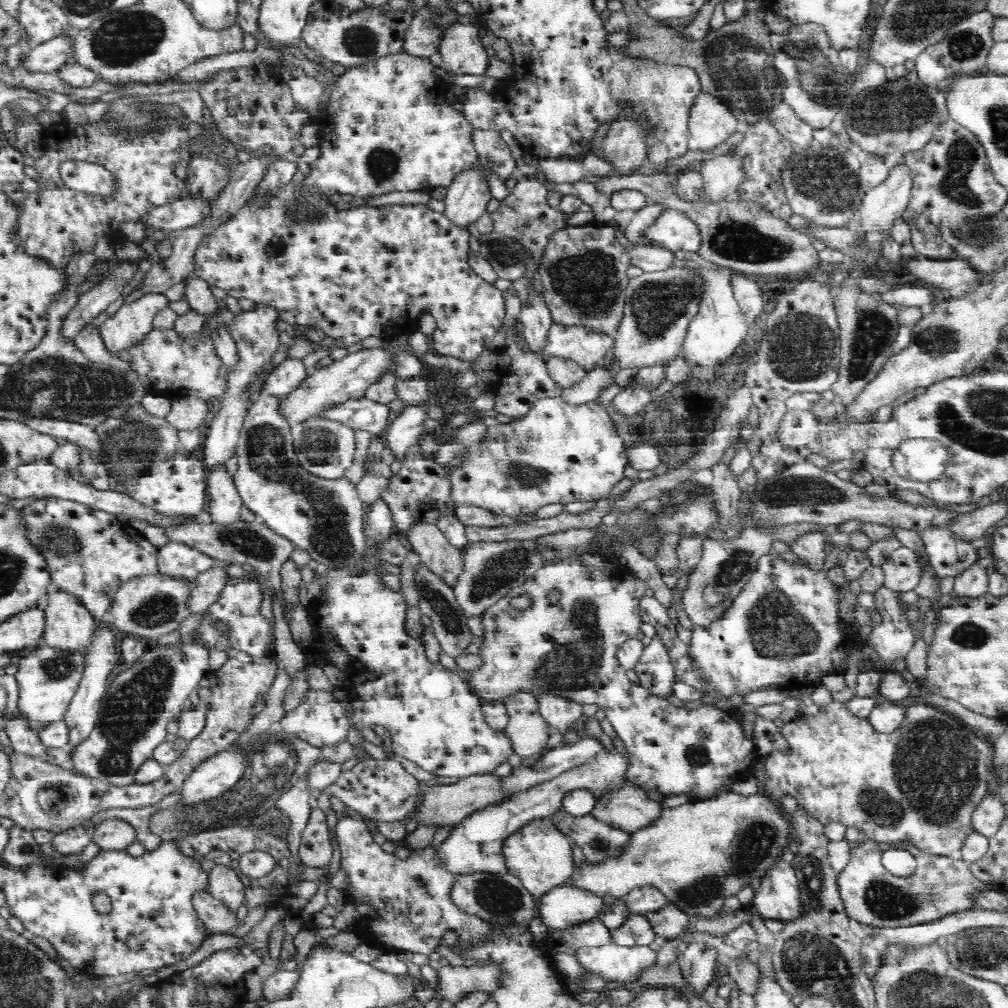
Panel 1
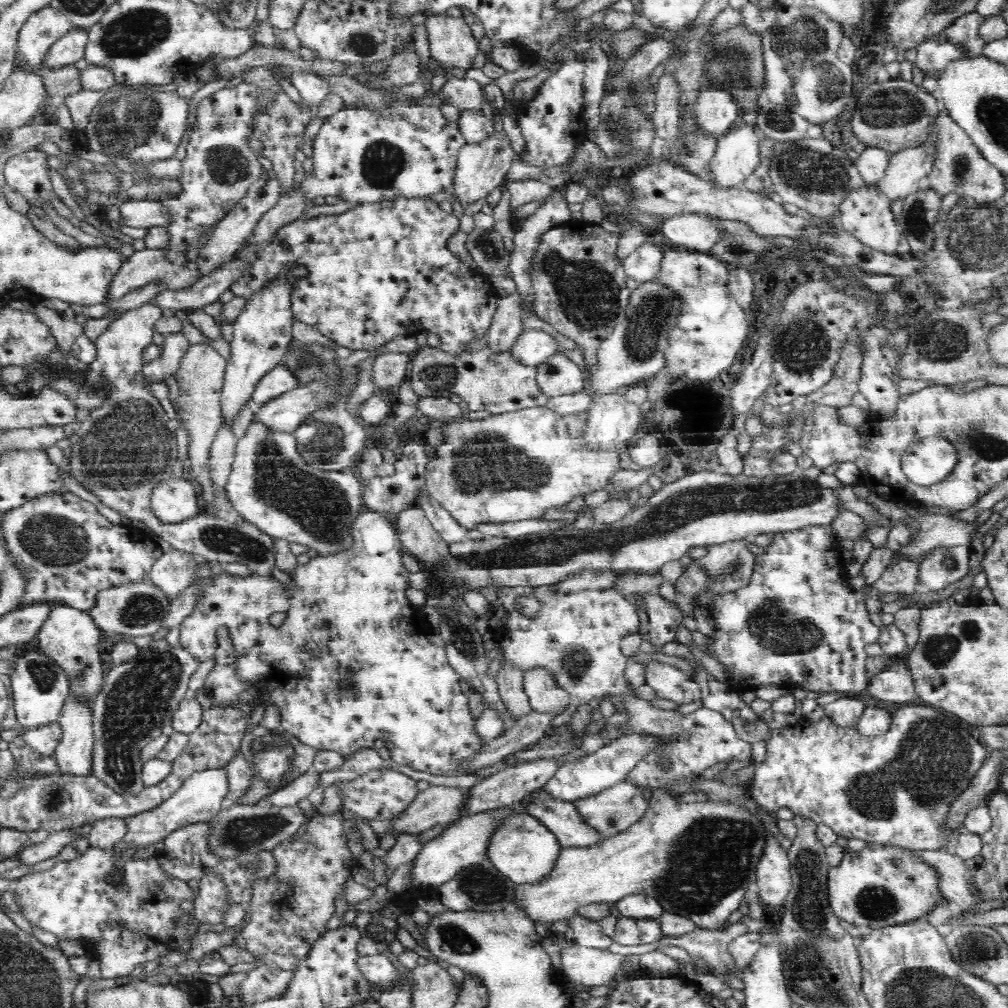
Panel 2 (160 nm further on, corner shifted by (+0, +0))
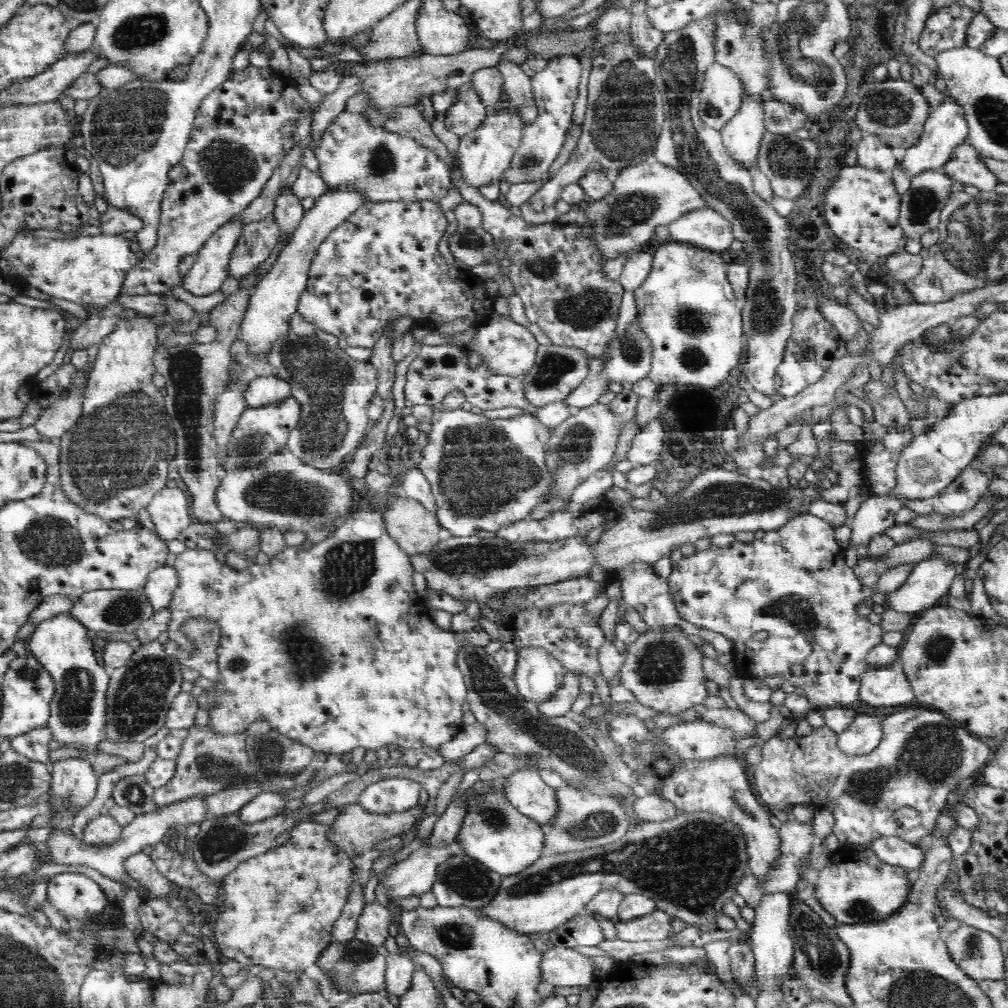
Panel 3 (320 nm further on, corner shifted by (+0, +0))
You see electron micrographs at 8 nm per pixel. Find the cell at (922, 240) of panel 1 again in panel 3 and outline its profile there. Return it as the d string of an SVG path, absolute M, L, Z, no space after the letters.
M926 170L916 178L912 178L910 188L901 198L899 212L899 225L903 228L903 233L908 240L923 241L924 233L939 226L941 212L952 193L951 186L952 180L946 176L944 170Z

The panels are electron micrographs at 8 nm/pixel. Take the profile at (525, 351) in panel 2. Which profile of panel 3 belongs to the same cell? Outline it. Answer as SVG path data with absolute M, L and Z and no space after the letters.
M493 313L487 324L476 328L476 337L472 341L471 351L476 352L484 364L488 364L495 374L507 376L526 376L535 366L535 358L541 344L534 338L534 334L512 320L500 317Z

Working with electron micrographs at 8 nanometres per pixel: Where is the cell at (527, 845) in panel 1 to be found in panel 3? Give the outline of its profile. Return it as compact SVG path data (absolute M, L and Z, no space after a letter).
M491 793L484 801L473 801L458 836L462 853L479 860L503 877L524 872L546 854L545 833L541 824L521 814L502 793Z

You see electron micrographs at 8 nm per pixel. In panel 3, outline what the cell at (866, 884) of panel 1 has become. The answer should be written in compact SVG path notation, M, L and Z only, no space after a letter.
M842 846L830 856L828 865L819 871L815 890L821 906L838 924L866 924L888 919L906 907L912 884L906 868L880 860L872 848L859 852Z

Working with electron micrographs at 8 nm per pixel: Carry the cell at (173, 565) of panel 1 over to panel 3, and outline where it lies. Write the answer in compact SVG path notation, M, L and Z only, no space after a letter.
M160 566L148 576L144 593L148 595L150 603L157 611L170 606L178 584L180 584L180 579L175 566Z

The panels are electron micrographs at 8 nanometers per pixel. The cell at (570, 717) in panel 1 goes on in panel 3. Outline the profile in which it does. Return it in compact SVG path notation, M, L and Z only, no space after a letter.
M528 646L518 653L513 680L518 694L539 706L562 688L566 674L553 656L541 648Z

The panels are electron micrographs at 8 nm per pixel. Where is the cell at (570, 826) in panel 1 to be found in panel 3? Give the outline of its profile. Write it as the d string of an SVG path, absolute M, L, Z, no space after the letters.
M540 768L517 770L514 775L504 778L507 782L508 801L524 816L550 827L559 816L561 805L557 790L544 784Z

